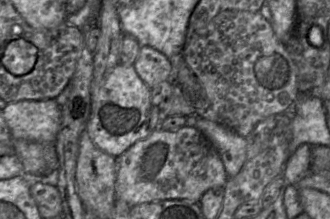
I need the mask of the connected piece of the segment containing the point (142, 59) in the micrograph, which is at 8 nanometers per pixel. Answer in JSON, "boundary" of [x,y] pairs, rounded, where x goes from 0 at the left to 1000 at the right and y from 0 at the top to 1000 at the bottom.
{"boundary":[[[424,210],[406,315],[455,411],[521,352],[518,274],[455,210]]]}

